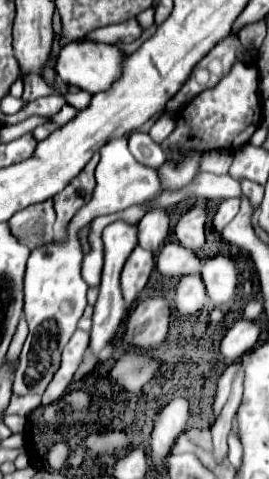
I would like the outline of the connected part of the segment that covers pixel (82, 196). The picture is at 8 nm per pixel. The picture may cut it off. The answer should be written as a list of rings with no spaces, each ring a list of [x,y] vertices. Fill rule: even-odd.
[[[94,154],[92,160],[86,164],[86,168],[60,192],[54,196],[54,208],[56,208],[56,222],[54,222],[54,240],[64,240],[66,226],[70,218],[76,214],[80,206],[84,206],[94,192],[94,168],[98,164],[100,156]]]

